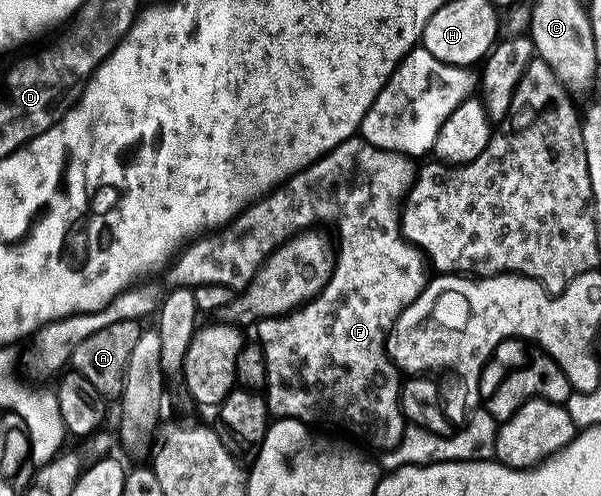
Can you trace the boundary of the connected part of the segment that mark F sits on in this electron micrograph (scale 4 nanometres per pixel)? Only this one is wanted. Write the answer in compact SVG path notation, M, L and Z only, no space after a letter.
M362 138L342 142L301 172L294 173L279 188L254 201L227 226L191 241L167 265L169 285L224 284L240 290L252 279L268 253L288 237L315 225L312 223L319 216L336 216L340 244L338 240L336 264L324 289L308 303L283 316L266 317L254 328L255 339L266 358L266 399L273 417L301 420L309 426L329 424L373 444L377 450L391 450L399 445L406 427L404 411L400 408L402 373L388 356L386 345L396 319L410 302L414 302L414 298L418 298L418 294L422 294L430 279L424 253L415 248L400 230L402 201L416 181L418 171L417 165L412 164L415 164L413 157L382 150Z

